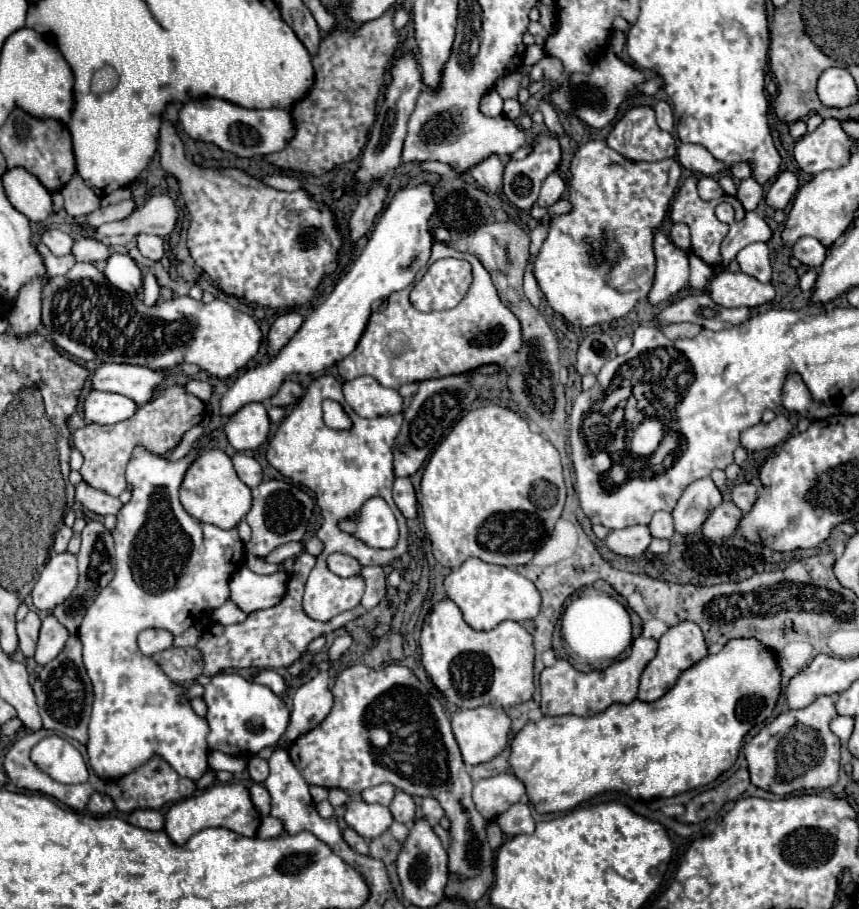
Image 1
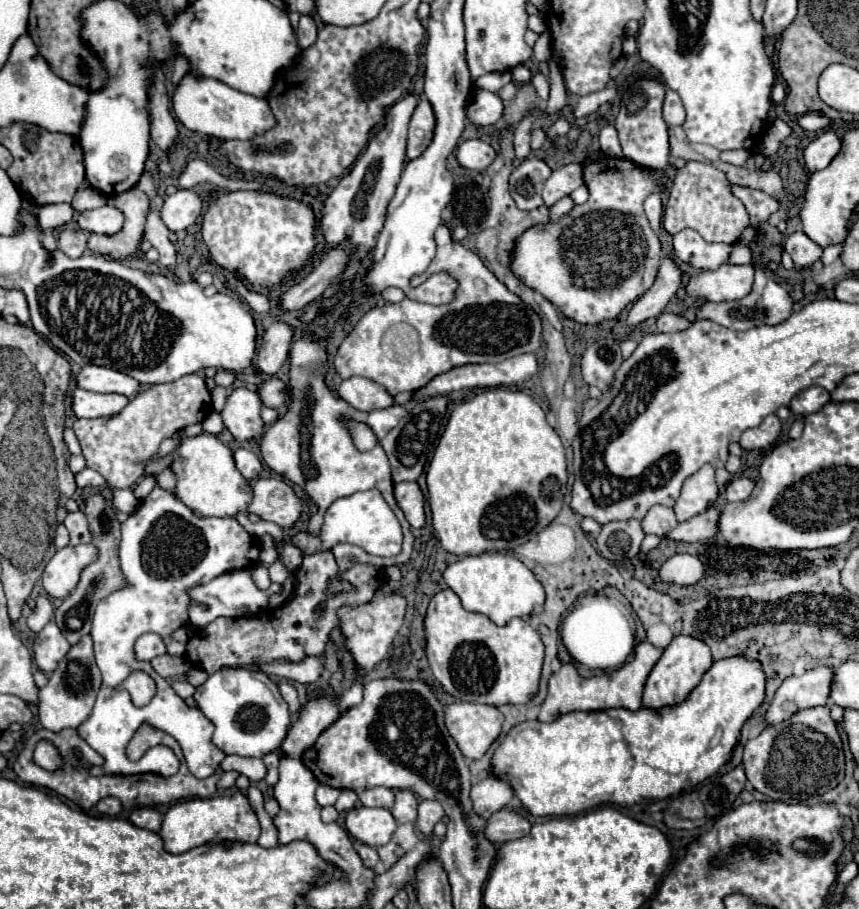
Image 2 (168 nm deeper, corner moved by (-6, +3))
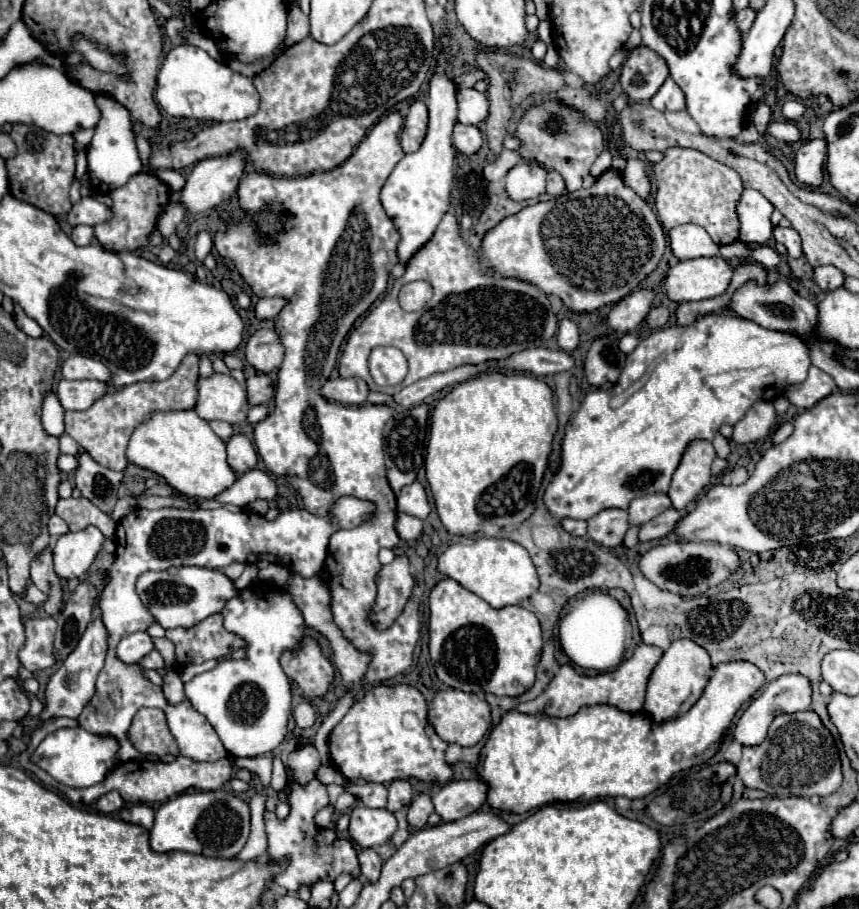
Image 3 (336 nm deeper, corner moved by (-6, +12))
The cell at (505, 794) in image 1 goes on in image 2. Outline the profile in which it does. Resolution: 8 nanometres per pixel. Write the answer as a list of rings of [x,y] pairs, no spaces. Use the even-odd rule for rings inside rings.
[[[489,776],[471,788],[471,802],[475,814],[489,818],[493,812],[505,808],[513,798],[513,790],[505,780]]]

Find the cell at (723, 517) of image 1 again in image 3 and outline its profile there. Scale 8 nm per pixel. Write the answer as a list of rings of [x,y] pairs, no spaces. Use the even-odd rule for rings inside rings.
[[[667,509],[665,513],[661,513],[659,517],[651,519],[649,523],[641,525],[639,531],[639,541],[653,541],[653,539],[661,539],[669,533],[675,531],[675,523],[679,523],[679,519],[683,519],[683,515],[687,515],[689,509]]]

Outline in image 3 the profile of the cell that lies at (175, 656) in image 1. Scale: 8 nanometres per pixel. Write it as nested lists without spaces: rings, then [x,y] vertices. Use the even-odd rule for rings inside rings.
[[[153,649],[149,655],[145,655],[139,663],[141,663],[145,669],[157,669],[157,671],[163,669],[163,657],[161,657],[161,653],[159,653],[157,649]]]

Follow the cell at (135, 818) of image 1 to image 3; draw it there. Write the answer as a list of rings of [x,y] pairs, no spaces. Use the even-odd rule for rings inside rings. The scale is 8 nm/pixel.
[[[137,803],[137,805],[125,805],[119,813],[119,817],[127,823],[135,823],[135,825],[141,825],[145,829],[151,829],[153,827],[153,819],[155,819],[155,813],[149,805],[143,805],[143,803]]]

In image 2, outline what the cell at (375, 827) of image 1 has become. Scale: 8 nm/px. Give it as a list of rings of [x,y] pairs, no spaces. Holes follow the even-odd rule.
[[[359,806],[347,812],[345,828],[355,840],[377,848],[391,840],[397,828],[397,822],[391,816],[391,812],[385,808]]]

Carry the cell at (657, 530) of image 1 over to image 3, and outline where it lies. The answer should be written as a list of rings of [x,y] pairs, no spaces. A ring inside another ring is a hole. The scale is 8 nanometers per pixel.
[[[643,495],[639,499],[633,499],[627,513],[629,513],[629,523],[631,525],[643,525],[647,519],[653,519],[655,515],[661,515],[663,511],[671,509],[671,499],[667,495]]]

